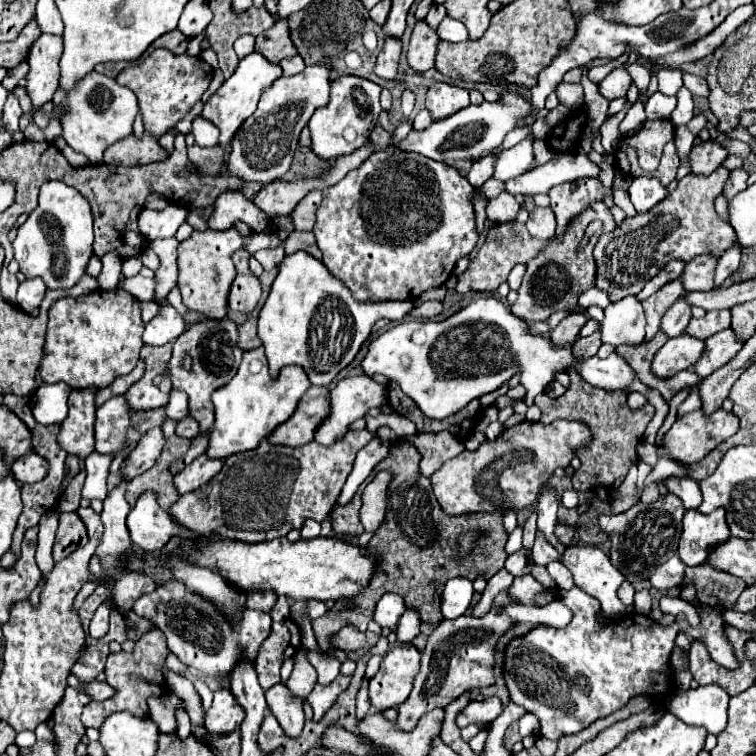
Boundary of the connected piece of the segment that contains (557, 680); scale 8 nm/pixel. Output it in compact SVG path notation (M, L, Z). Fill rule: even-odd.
M573 587L569 591L559 589L557 599L563 601L571 611L573 611L573 621L563 627L563 629L553 629L553 627L537 627L531 629L525 637L517 637L511 641L505 653L505 681L507 689L511 695L511 701L517 705L523 705L527 711L535 713L539 717L539 735L551 741L559 741L563 735L573 735L589 727L593 721L603 719L605 715L615 713L617 709L625 707L631 697L637 695L647 695L651 699L665 699L673 689L673 673L669 669L669 659L671 659L671 649L677 633L685 633L689 641L703 641L707 647L707 653L711 659L725 667L725 669L737 669L739 661L735 657L733 645L729 643L725 635L725 619L723 619L723 605L715 607L699 607L697 613L701 617L701 625L691 627L685 619L685 615L677 615L673 625L661 625L645 615L625 615L625 619L601 627L599 625L599 601L593 599L591 595L583 593L579 587Z

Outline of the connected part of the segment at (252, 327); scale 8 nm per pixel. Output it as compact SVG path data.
M249 317L245 323L239 325L239 347L243 347L243 351L251 351L259 345L261 341L257 337L257 319Z

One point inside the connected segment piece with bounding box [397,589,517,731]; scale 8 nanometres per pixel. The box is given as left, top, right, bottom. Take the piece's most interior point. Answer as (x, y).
(459, 656)

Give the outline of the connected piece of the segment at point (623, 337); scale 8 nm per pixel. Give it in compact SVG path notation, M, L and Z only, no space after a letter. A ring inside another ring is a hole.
M635 297L611 303L601 321L601 341L613 347L639 345L645 337L645 313Z

